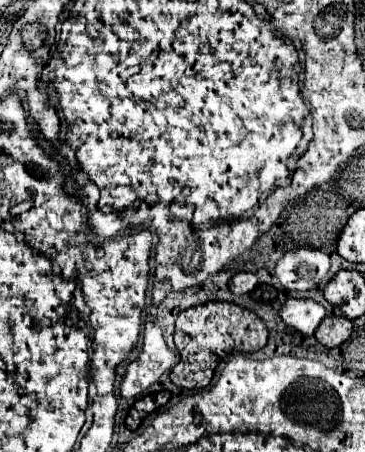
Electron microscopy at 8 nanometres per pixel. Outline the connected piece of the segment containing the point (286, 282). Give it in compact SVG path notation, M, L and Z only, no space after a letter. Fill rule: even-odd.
M296 249L288 251L276 263L278 281L290 291L310 291L326 279L330 259L320 249Z

